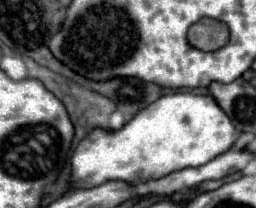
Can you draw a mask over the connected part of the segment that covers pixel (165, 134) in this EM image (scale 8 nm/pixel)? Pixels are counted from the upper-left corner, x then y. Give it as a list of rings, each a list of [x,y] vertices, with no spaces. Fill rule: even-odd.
[[[164,95],[142,109],[118,131],[94,129],[70,157],[72,189],[96,187],[106,181],[148,181],[184,167],[200,167],[228,151],[238,131],[210,95]]]

